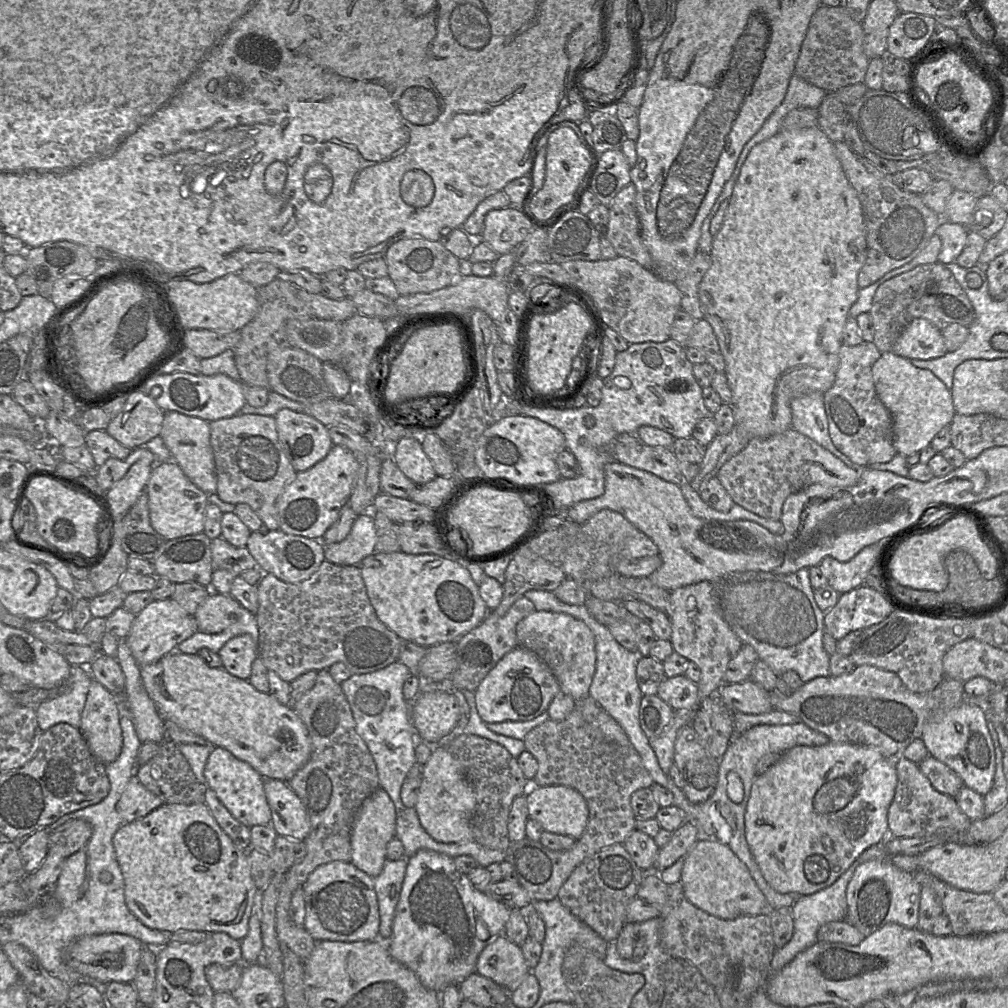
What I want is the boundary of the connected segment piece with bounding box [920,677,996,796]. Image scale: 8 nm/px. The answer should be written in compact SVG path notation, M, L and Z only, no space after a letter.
M944 678L938 685L941 698L943 699L942 708L933 715L925 724L921 740L929 751L929 756L939 760L954 772L956 772L964 782L964 786L972 789L978 794L985 796L992 788L996 771L995 748L987 729L985 711L964 701L963 683L959 680Z

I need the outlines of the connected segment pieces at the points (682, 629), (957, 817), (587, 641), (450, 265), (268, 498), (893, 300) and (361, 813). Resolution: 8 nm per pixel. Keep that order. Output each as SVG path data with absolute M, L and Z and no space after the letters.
M702 581L670 591L670 615L672 634L670 642L676 653L694 662L701 670L697 683L699 702L715 696L724 683L728 663L739 652L742 641L722 617L716 603L716 588L712 582Z
M897 757L896 759L894 759L895 762L895 768L896 768L896 772L897 772L897 786L896 786L896 790L895 790L895 795L893 798L893 801L888 809L888 815L887 815L887 820L888 820L888 830L889 830L889 835L893 838L903 838L903 837L920 837L920 836L926 836L926 835L935 835L938 837L942 837L942 839L947 839L947 842L953 842L950 841L950 839L954 839L957 835L959 835L960 833L963 833L965 831L968 830L968 828L971 825L972 820L968 818L967 815L965 815L961 809L959 808L955 798L940 793L938 792L930 783L929 779L920 771L918 765L912 761L908 761L905 758L902 757Z
M535 610L516 626L517 647L535 653L552 671L560 690L574 701L588 696L596 669L595 638L581 620L565 613Z
M405 238L394 242L386 251L384 259L388 276L400 295L429 293L455 282L466 269L466 265L448 251L440 241L424 238Z
M238 413L209 422L217 477L216 495L226 503L247 504L270 531L279 530L277 501L297 472L279 441L275 417Z
M940 262L918 265L883 282L876 290L869 314L873 320L873 343L882 353L892 352L893 345L907 325L916 318L930 321L942 330L950 324L969 327L975 311L965 291L944 264Z
M379 787L364 800L352 823L350 862L372 878L378 876L387 861L386 848L389 841L395 837L395 827L394 804L387 792Z

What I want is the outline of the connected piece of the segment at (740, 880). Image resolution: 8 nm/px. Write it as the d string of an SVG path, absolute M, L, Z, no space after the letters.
M697 840L684 857L680 883L686 899L694 906L722 919L769 914L764 894L747 866L726 844L716 840Z

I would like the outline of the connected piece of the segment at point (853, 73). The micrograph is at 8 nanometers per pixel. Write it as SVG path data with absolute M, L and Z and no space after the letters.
M842 4L837 7L821 5L810 20L795 74L827 93L835 93L844 86L864 83L869 61L864 51L862 23L855 21Z

